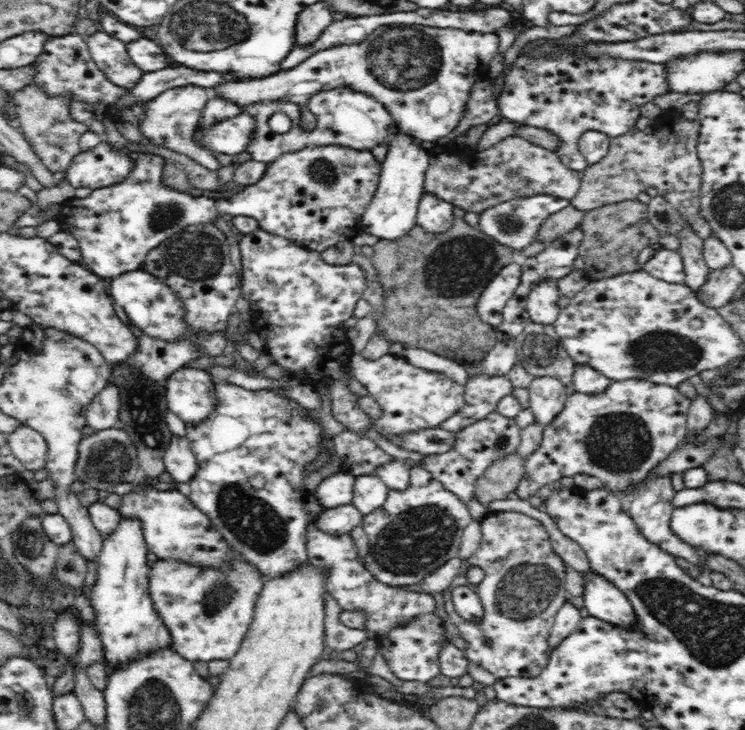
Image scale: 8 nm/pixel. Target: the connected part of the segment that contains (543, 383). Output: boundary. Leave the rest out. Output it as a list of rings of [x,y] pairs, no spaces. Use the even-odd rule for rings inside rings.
[[[540,376],[529,384],[529,407],[535,422],[548,426],[564,408],[570,390],[557,378]]]

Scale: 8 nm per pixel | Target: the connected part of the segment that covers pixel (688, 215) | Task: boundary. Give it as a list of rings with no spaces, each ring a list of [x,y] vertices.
[[[680,116],[650,135],[631,129],[616,138],[611,138],[607,155],[596,164],[588,165],[582,173],[581,188],[570,205],[578,210],[594,210],[602,206],[636,200],[638,195],[650,187],[658,191],[688,220],[694,232],[702,239],[713,234],[710,225],[700,214],[700,190],[702,188],[702,165],[697,153],[700,122],[690,122]]]

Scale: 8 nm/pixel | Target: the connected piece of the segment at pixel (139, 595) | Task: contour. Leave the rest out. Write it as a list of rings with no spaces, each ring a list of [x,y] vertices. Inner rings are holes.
[[[121,517],[117,530],[104,537],[97,563],[98,580],[91,588],[90,601],[96,615],[94,629],[102,641],[108,669],[111,671],[128,664],[130,659],[172,647],[170,631],[158,617],[150,597],[149,571],[152,566],[148,566],[147,545],[138,518]]]

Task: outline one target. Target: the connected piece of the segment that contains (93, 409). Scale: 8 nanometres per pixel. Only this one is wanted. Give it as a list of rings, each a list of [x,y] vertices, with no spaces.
[[[109,383],[86,407],[86,422],[90,428],[100,431],[117,428],[119,422],[119,392]]]

